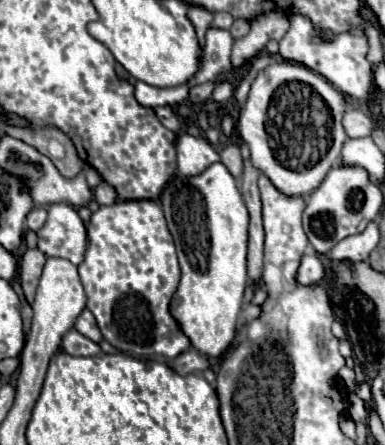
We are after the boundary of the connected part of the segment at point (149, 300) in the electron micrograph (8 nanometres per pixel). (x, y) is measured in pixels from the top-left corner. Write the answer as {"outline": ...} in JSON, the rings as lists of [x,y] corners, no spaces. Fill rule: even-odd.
{"outline":[[[118,200],[112,206],[100,206],[88,222],[88,250],[78,266],[80,280],[88,296],[88,310],[94,314],[98,328],[116,350],[132,354],[136,358],[166,358],[174,360],[192,344],[182,332],[180,324],[172,318],[168,306],[180,284],[180,266],[176,258],[174,240],[166,228],[164,212],[154,200]]]}

